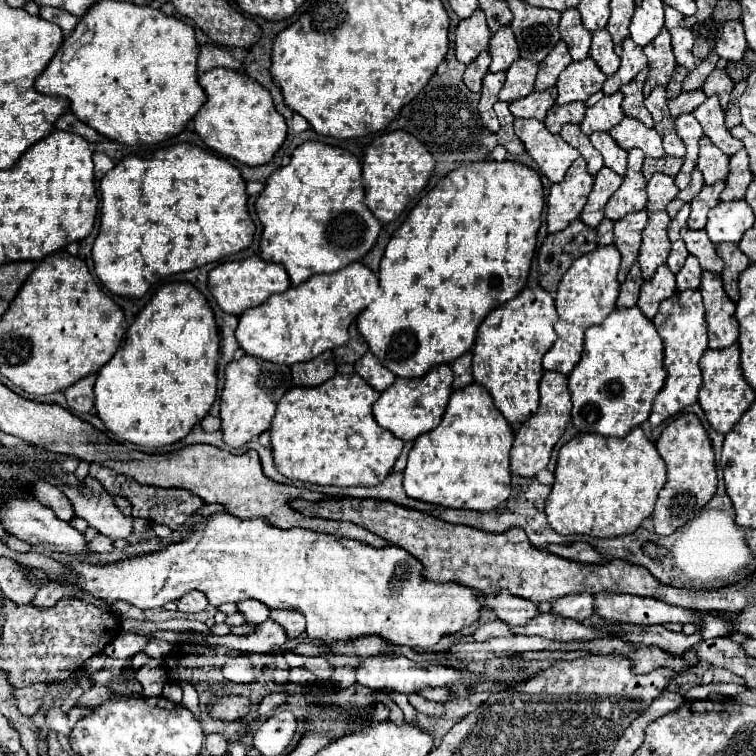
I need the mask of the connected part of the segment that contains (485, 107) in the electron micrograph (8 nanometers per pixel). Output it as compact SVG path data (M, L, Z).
M498 71L498 73L488 73L482 81L482 91L480 91L480 103L478 103L478 113L482 117L482 121L486 123L486 127L496 133L498 131L498 119L496 119L496 113L494 113L494 103L498 101L498 93L504 85L504 77L506 73Z

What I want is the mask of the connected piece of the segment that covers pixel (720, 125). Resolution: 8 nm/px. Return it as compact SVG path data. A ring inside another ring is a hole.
M708 97L694 113L692 113L698 123L704 129L704 135L710 137L710 141L722 149L726 155L734 155L736 151L740 151L744 145L740 139L734 139L730 135L730 131L724 125L724 111L718 103L718 97Z

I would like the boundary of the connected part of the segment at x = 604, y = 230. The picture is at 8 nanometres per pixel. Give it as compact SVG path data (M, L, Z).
M602 219L602 223L596 227L600 245L610 245L612 243L612 227L614 227L614 221L610 221L610 219Z

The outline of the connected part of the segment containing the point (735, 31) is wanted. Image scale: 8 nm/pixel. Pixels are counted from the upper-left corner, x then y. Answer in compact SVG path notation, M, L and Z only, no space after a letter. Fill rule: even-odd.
M726 21L722 37L716 43L716 53L728 61L738 61L746 51L746 37L740 21Z

